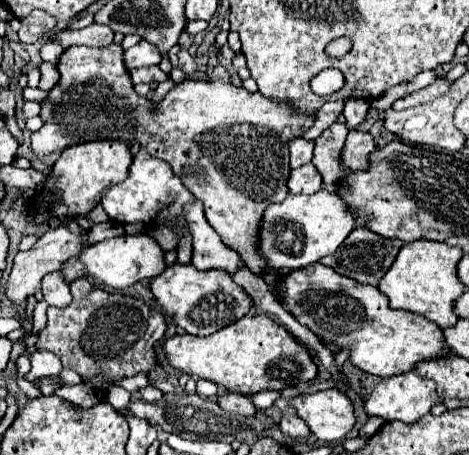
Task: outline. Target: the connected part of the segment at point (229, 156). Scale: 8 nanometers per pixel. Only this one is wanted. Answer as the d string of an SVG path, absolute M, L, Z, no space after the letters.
M110 44L106 48L90 48L90 46L70 46L58 62L58 70L62 74L60 82L50 90L48 100L42 104L42 120L44 126L32 134L32 150L38 156L46 156L58 150L64 150L72 144L114 138L130 144L146 146L150 154L166 160L174 174L186 184L186 188L204 202L206 220L220 234L222 242L236 250L244 262L244 266L262 274L266 284L276 284L280 274L268 274L268 262L260 256L260 224L264 210L270 204L282 202L288 196L288 176L290 176L290 150L288 144L296 136L302 136L316 120L314 114L302 114L288 102L278 102L272 98L264 98L260 92L248 92L230 82L202 82L202 80L184 80L176 84L166 98L156 106L148 98L138 96L130 82L130 74L124 66L120 44Z

